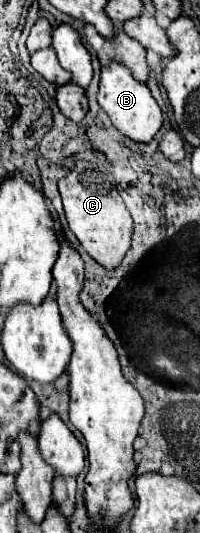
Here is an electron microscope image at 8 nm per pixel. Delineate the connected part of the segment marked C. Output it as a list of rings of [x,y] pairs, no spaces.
[[[78,162],[70,174],[58,180],[58,190],[64,202],[64,212],[68,218],[68,226],[82,244],[82,248],[104,268],[116,268],[124,254],[130,248],[132,234],[132,218],[116,190],[114,178],[110,174],[102,174],[92,168],[90,162]]]

